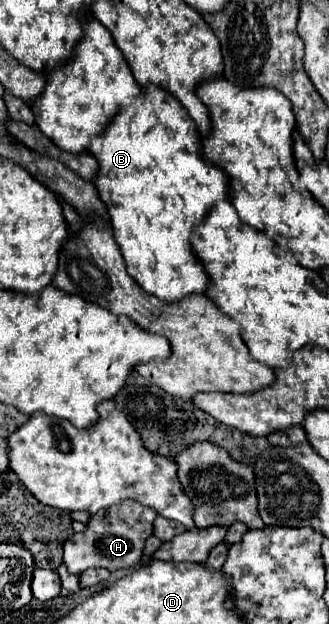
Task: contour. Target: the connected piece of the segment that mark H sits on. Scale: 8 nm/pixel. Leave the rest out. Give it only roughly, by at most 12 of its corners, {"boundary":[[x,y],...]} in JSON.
{"boundary":[[122,502],[64,542],[72,574],[142,558],[156,512]]}

